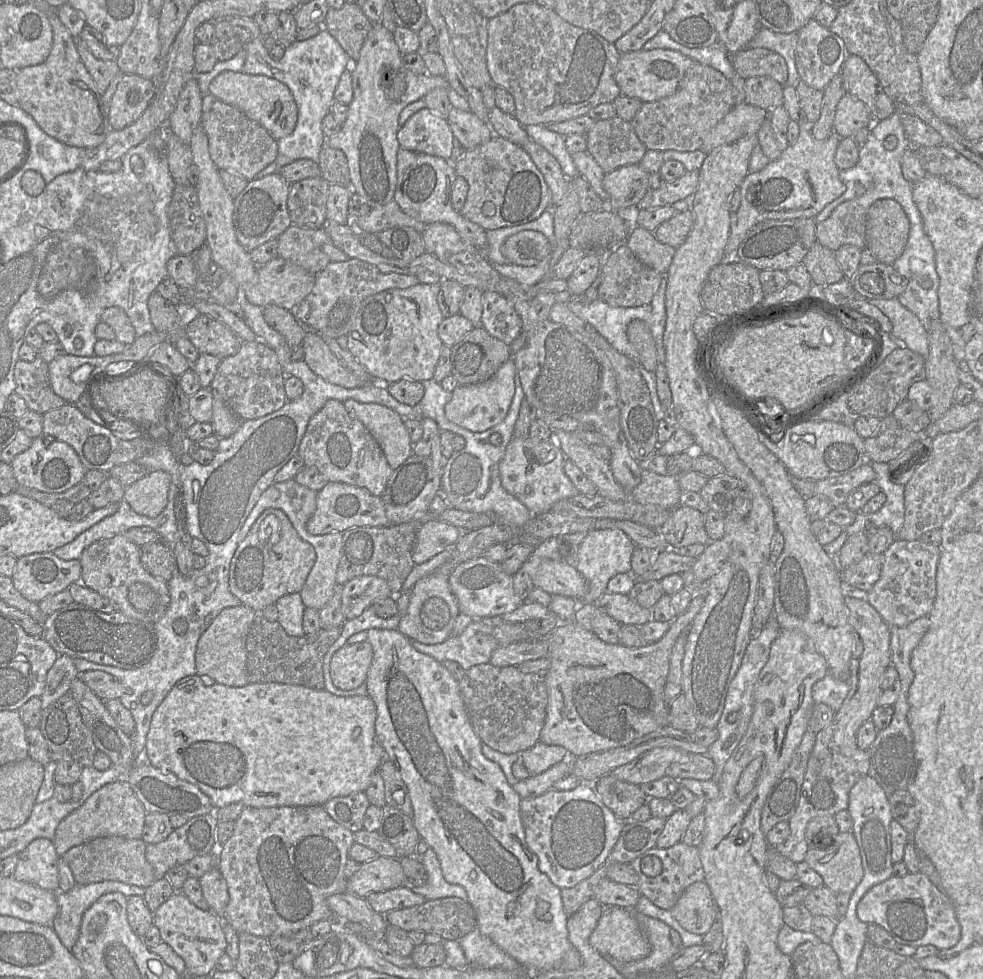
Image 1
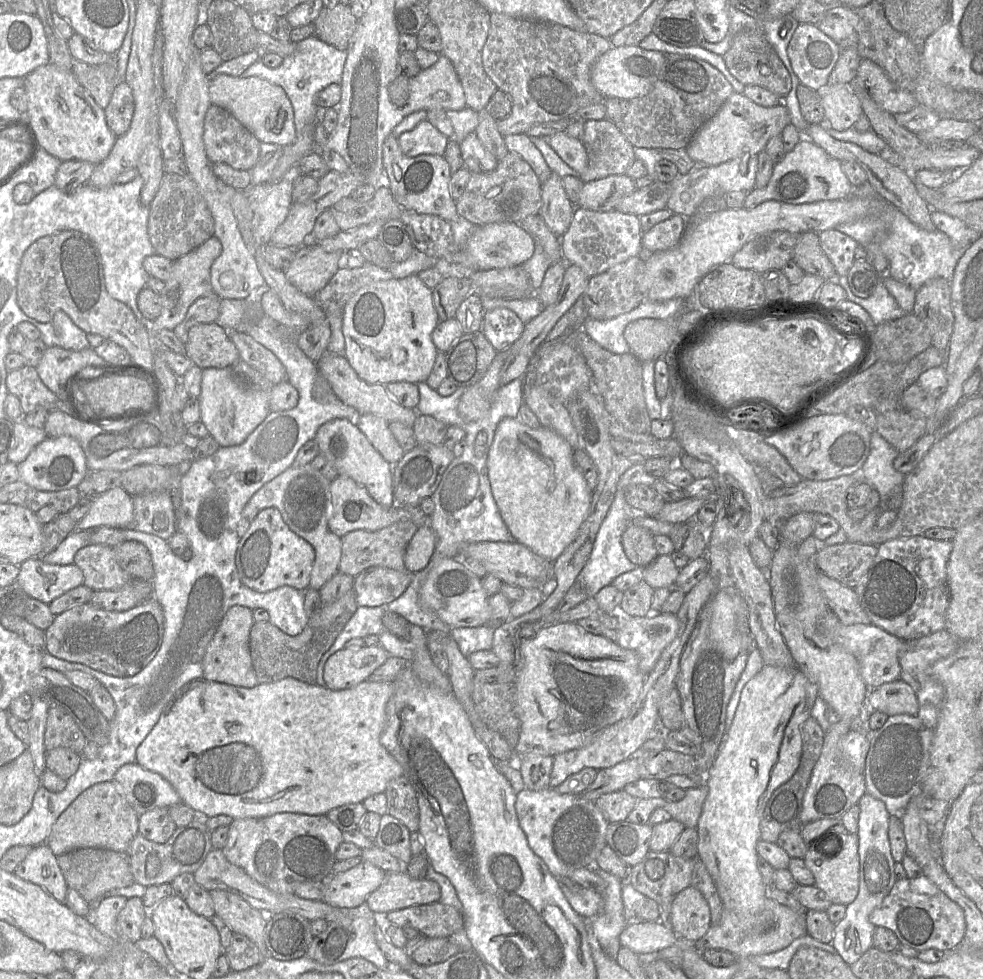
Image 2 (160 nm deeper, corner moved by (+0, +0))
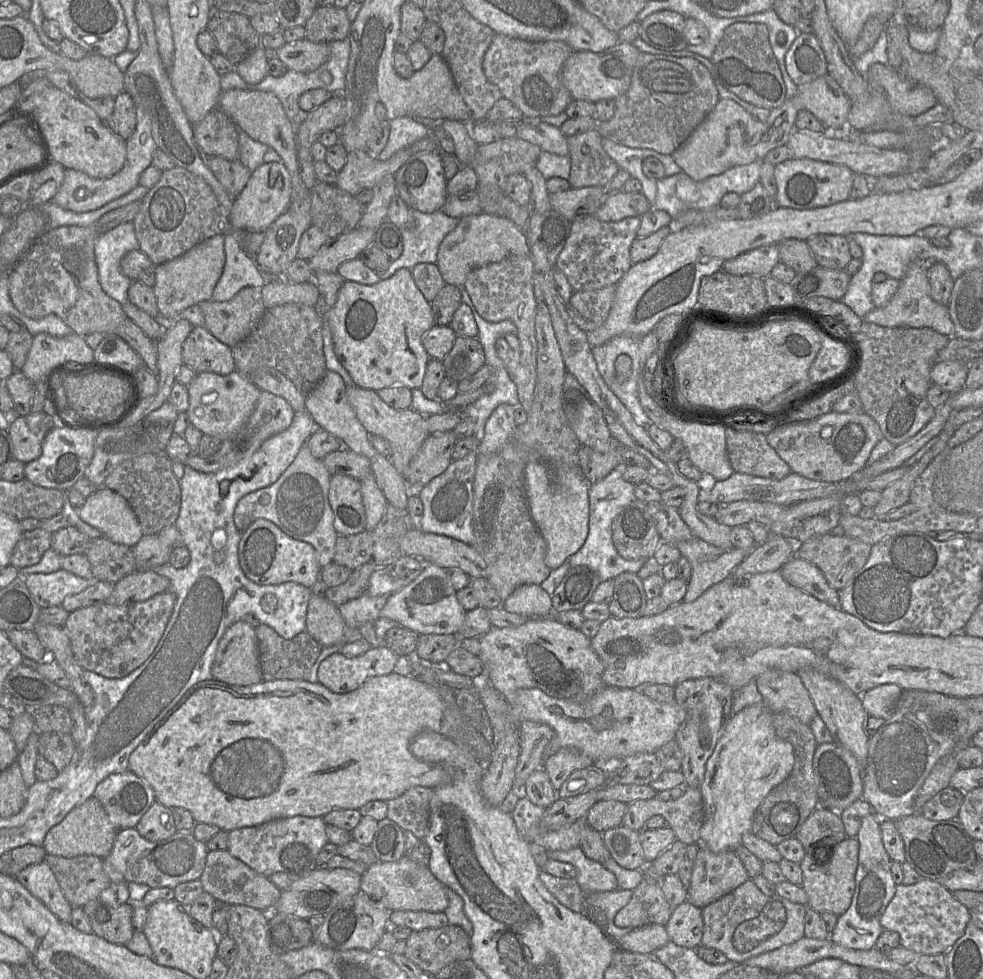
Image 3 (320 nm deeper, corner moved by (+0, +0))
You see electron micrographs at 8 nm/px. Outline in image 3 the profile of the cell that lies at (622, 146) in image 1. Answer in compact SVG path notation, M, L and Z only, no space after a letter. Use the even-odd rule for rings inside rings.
M597 128L567 137L571 160L571 188L591 186L607 188L620 170L602 146L603 137Z

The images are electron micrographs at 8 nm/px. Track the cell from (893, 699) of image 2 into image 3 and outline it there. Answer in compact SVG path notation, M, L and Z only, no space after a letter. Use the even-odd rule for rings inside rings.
M882 684L861 695L861 703L869 716L889 719L895 712L903 689L896 684Z

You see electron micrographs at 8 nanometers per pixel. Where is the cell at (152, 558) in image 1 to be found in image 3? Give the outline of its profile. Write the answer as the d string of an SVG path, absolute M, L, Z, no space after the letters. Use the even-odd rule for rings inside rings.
M106 537L91 539L84 554L90 562L94 579L116 584L126 575L136 571L131 548L112 542Z

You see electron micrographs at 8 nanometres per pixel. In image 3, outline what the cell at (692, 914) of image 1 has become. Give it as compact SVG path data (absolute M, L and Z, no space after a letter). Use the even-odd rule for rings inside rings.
M685 901L672 910L666 924L670 941L686 948L696 948L701 945L704 922L701 909Z

